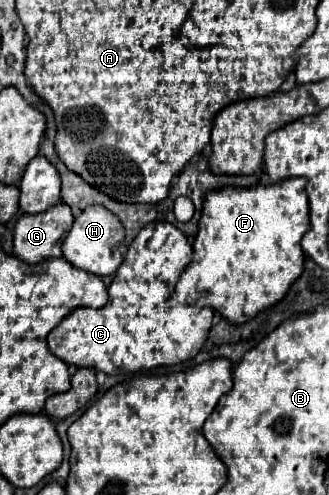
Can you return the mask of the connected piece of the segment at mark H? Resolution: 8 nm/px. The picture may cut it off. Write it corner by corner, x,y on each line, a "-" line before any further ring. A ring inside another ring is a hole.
90,205
74,219
74,225
72,225
68,237
62,243
62,255
74,267
80,267
80,269
90,271
90,273
100,275
100,277
110,275
122,263
124,235
126,235
124,227
122,227
120,219
112,211
108,211
102,205

